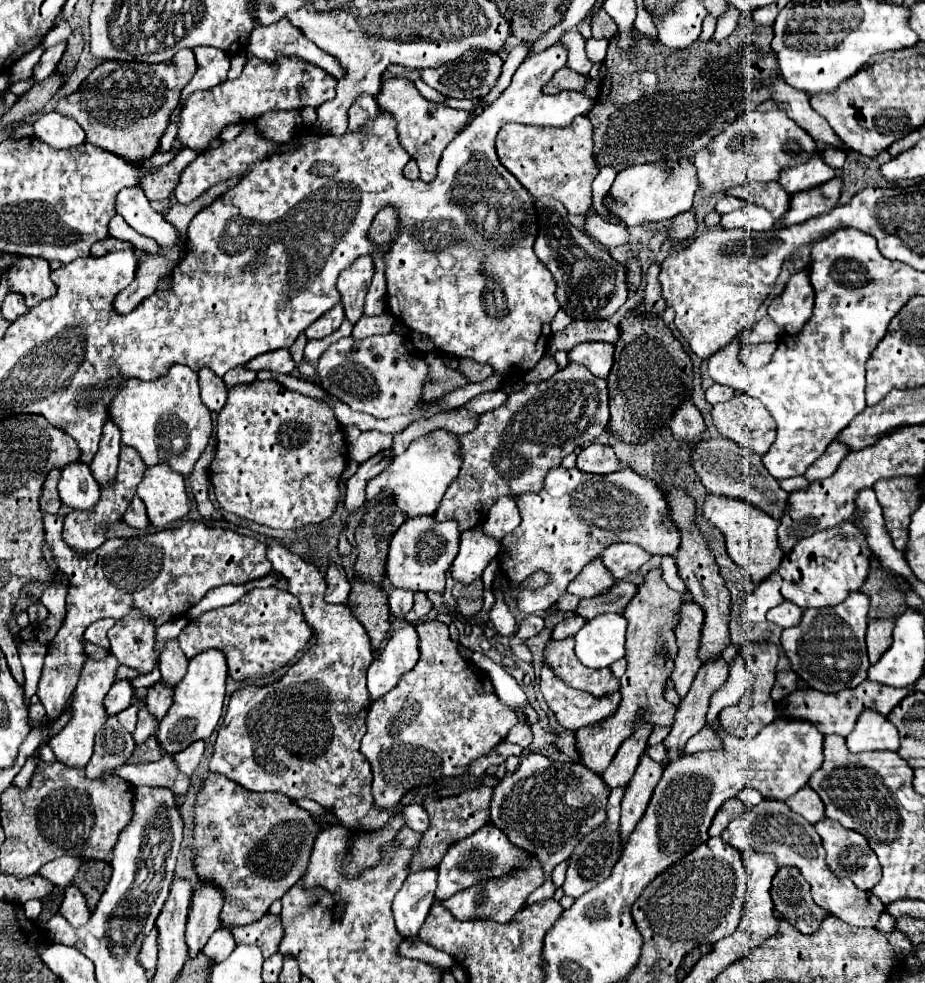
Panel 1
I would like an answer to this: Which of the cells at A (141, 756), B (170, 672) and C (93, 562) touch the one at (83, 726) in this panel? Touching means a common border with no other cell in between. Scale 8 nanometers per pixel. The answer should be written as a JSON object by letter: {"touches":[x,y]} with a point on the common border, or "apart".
{"A":"apart","B":"apart","C":{"touches":[79,675]}}

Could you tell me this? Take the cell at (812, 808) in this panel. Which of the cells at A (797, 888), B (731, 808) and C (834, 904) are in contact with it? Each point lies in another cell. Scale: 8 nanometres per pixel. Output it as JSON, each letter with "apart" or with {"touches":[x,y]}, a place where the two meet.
{"A":"apart","B":"apart","C":{"touches":[798,814]}}

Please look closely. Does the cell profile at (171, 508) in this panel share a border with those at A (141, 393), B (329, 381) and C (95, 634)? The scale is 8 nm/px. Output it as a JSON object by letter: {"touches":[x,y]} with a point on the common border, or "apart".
{"A":{"touches":[169,466]},"B":"apart","C":"apart"}

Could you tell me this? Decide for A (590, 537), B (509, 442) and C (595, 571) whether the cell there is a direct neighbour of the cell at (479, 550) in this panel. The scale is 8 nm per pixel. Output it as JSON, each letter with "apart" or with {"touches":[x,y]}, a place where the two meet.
{"A":{"touches":[498,549]},"B":{"touches":[471,529]},"C":"apart"}

